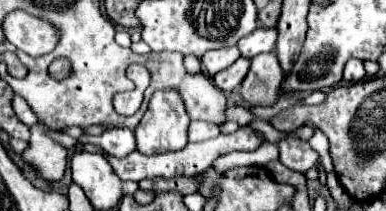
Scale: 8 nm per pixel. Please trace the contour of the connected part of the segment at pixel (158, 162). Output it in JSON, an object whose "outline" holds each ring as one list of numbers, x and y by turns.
{"outline":[[239,127,233,135,219,135,215,139,203,141,203,143,189,143,185,149,175,151,175,153,161,153,161,155,143,155,139,151,133,151,131,155,123,157,123,159,115,159,115,157,107,157,107,161,111,163,111,167,115,169,117,177,121,181,135,181,139,183,141,179,155,179,155,177,179,177,179,175,199,175,205,169,209,169,213,165,213,161,219,155,231,153,231,151,255,151,263,141,257,137,257,131,253,131,251,127]]}

